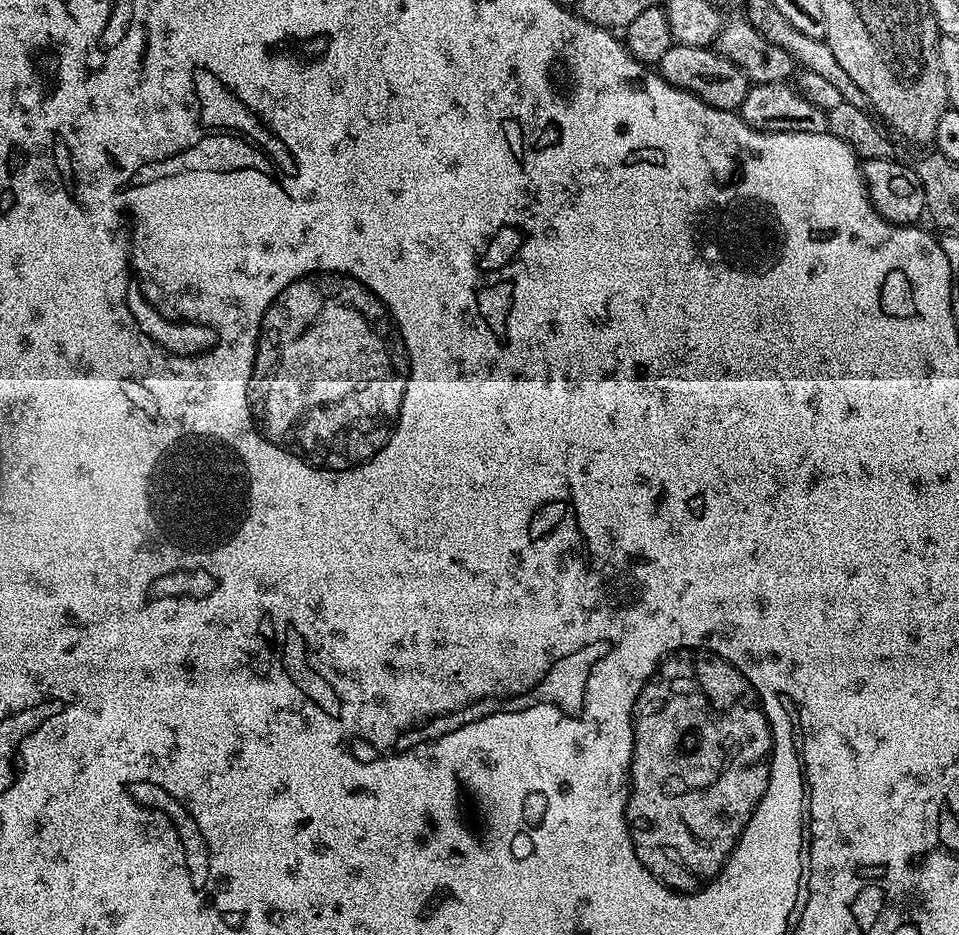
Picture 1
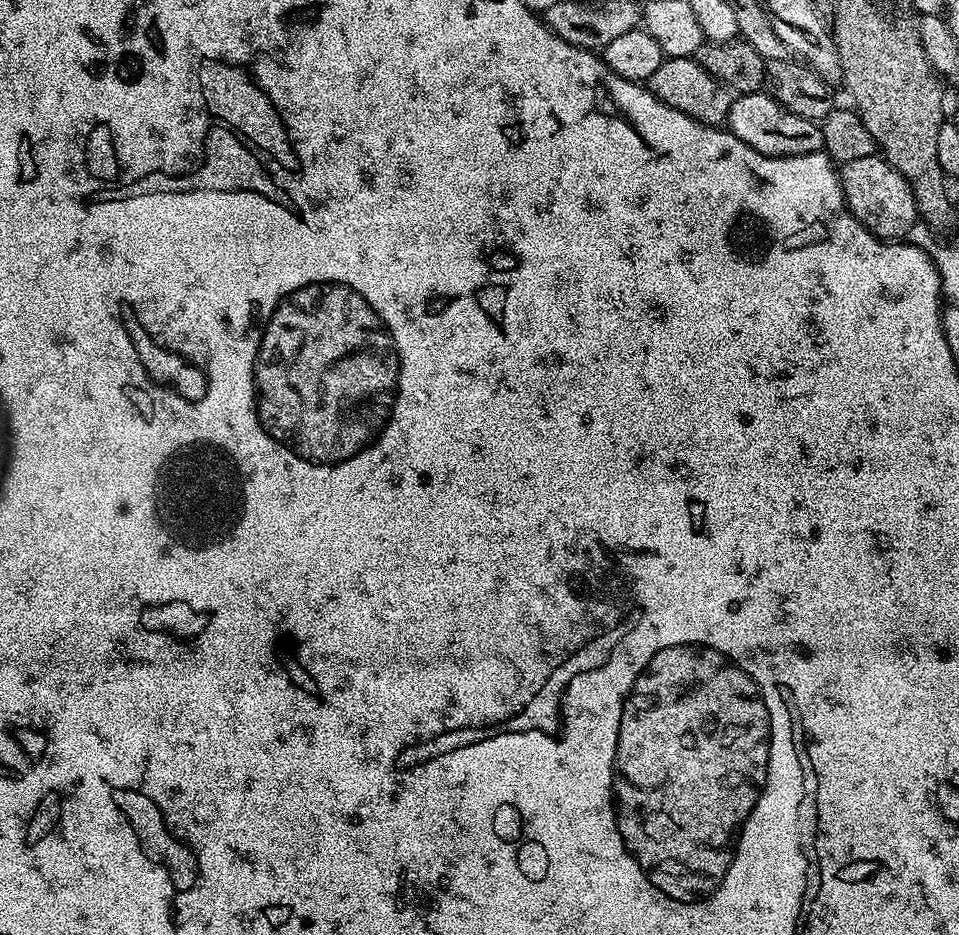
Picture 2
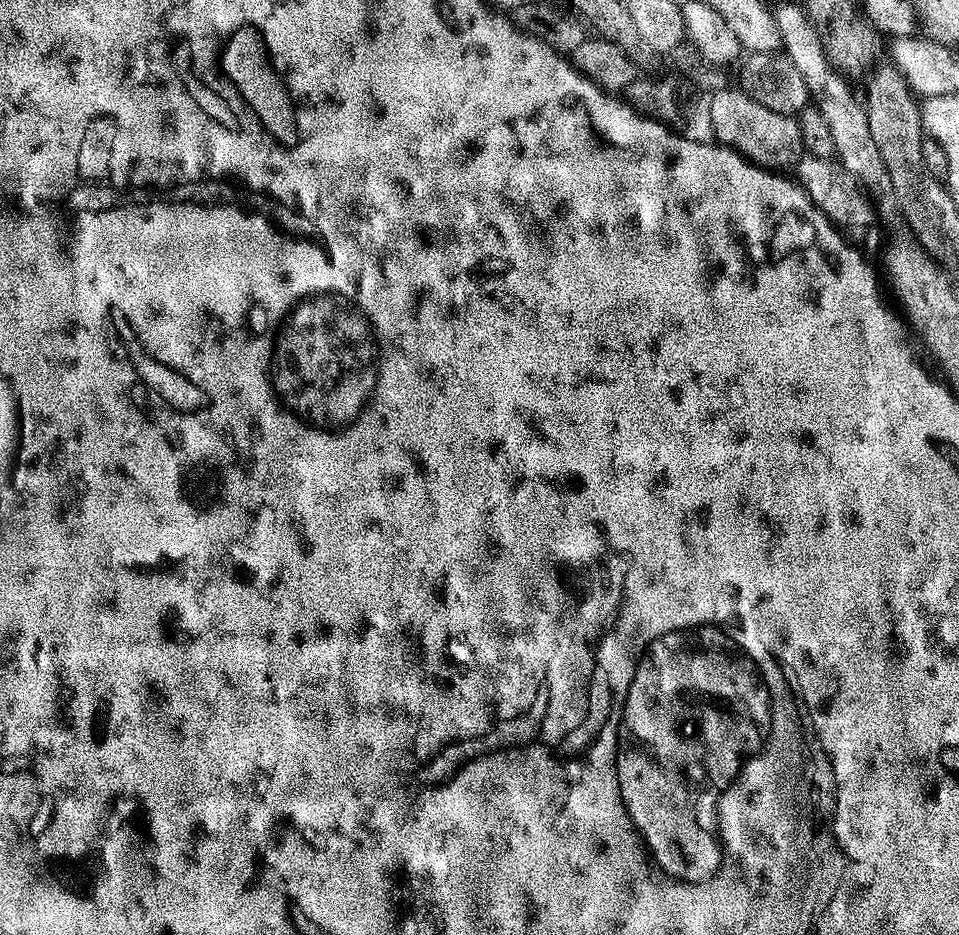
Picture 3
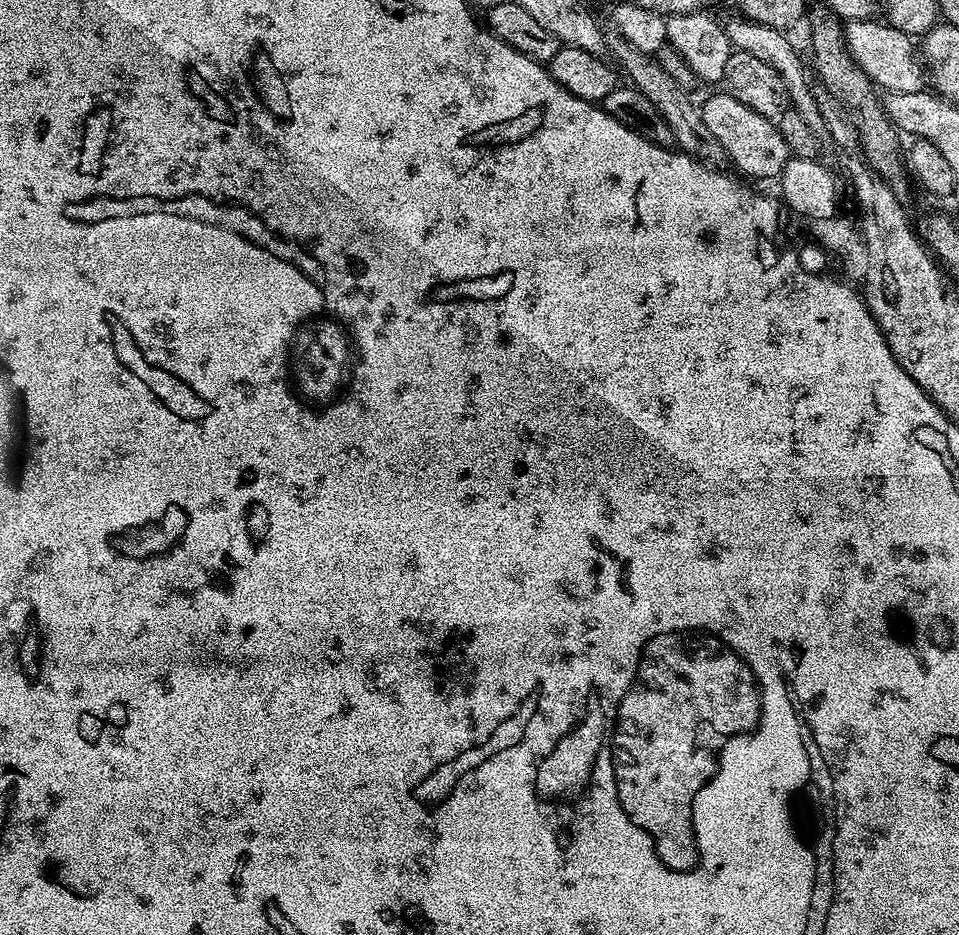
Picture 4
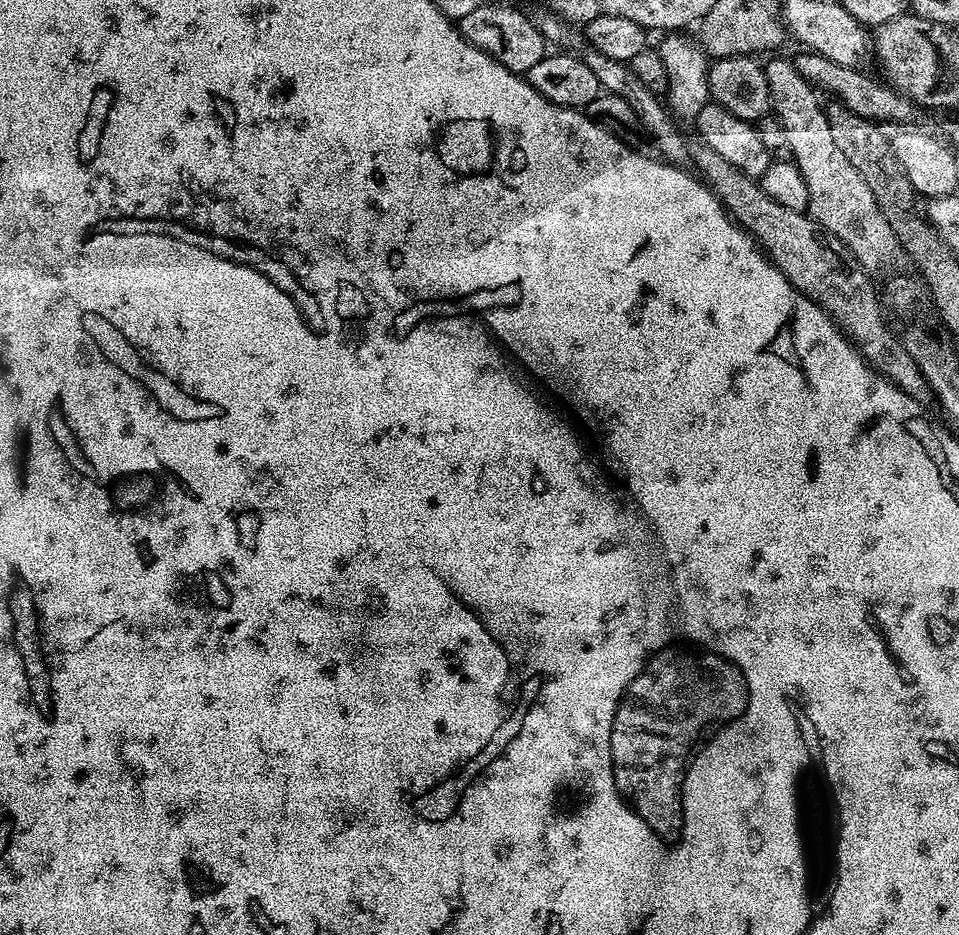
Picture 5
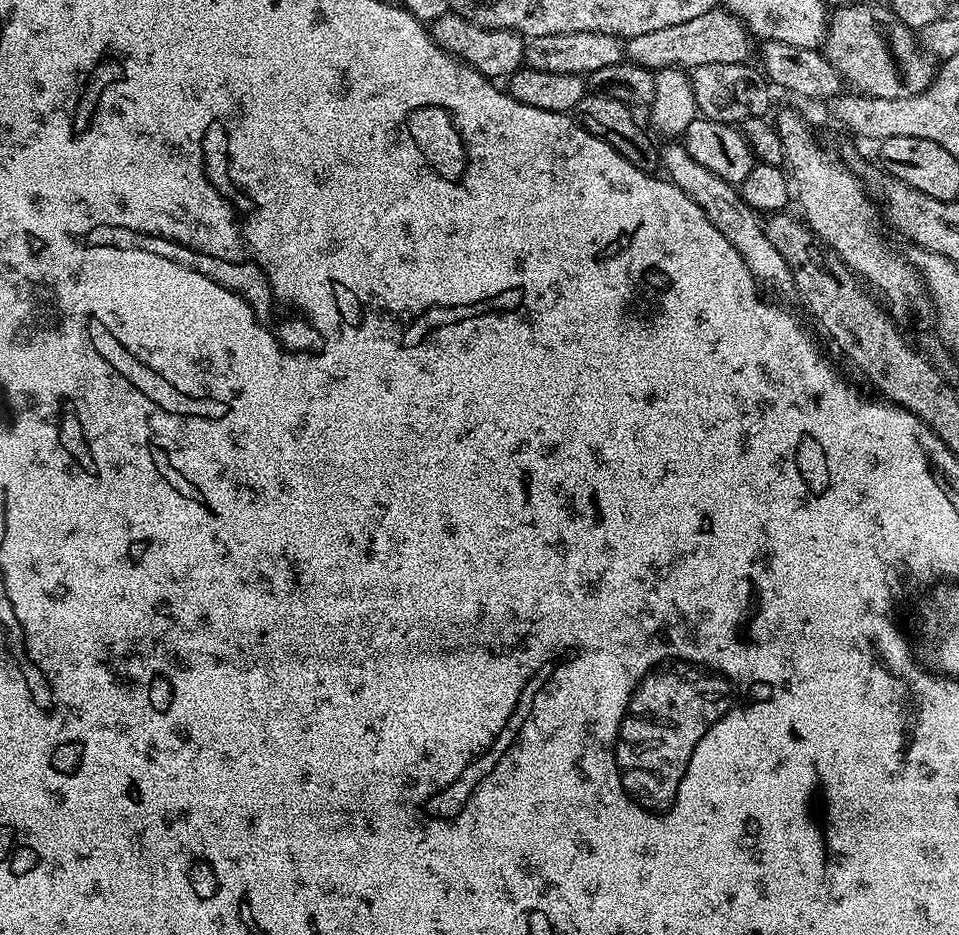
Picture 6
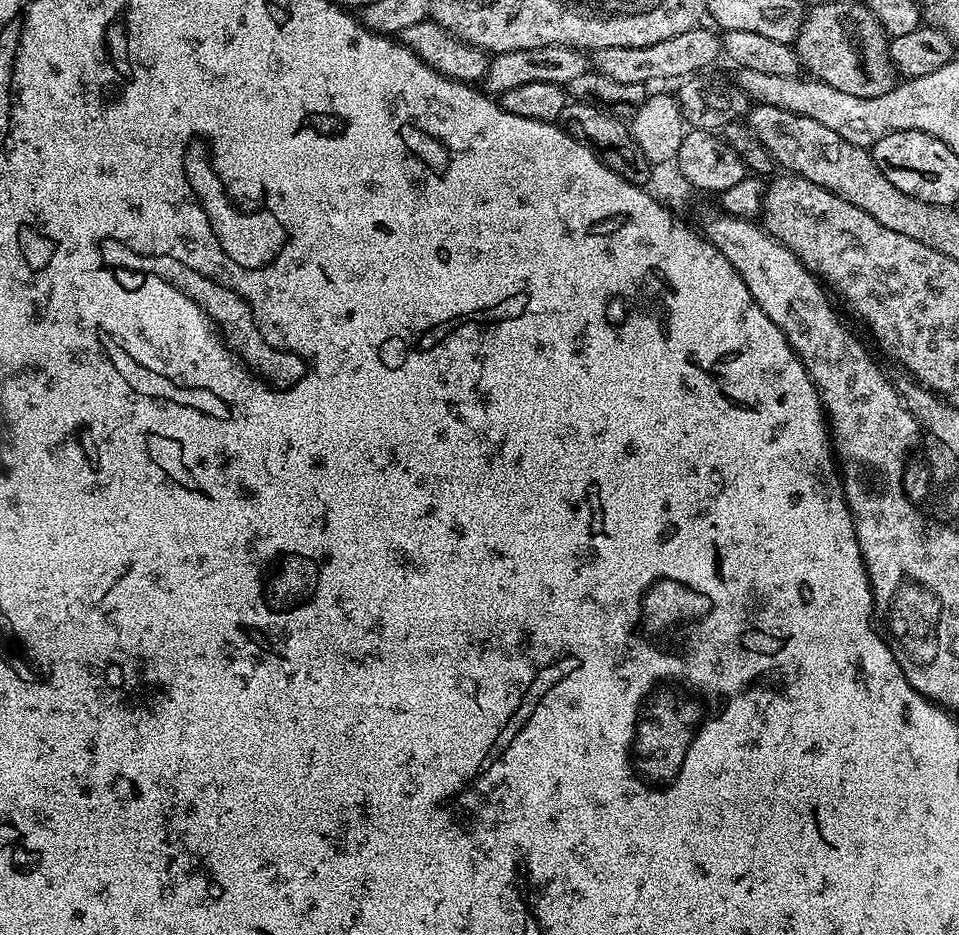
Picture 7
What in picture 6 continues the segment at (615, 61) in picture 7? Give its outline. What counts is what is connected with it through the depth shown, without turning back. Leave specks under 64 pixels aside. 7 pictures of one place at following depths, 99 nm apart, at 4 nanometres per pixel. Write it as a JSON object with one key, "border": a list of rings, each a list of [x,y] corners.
{"border":[[[717,6],[690,22],[678,22],[678,26],[662,26],[662,30],[650,30],[650,34],[629,36],[626,40],[626,56],[629,61],[643,68],[683,68],[695,70],[698,66],[710,66],[710,62],[742,64],[752,52],[753,37],[747,24],[733,12]]]}

